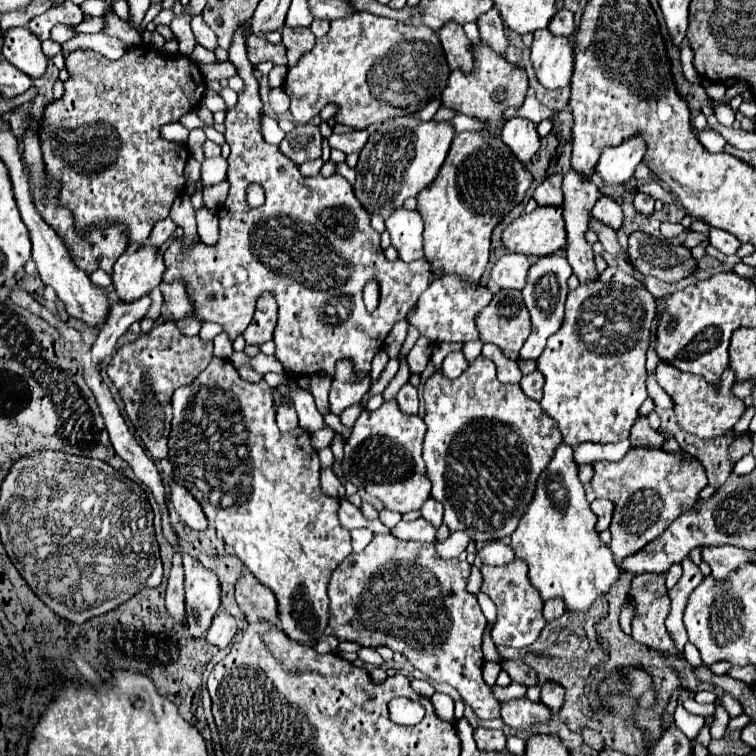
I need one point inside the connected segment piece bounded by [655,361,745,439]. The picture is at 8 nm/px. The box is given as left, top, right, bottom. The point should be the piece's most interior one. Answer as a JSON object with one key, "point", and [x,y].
{"point":[702,409]}

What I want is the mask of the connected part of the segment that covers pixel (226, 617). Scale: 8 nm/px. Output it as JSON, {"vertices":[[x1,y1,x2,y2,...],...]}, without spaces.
{"vertices":[[221,611,221,613,217,613,217,615,213,617,213,623,211,623,211,627,207,629,205,639,207,639,211,645,217,645,219,649,225,649,225,647,233,641,235,631,237,631,235,617]]}

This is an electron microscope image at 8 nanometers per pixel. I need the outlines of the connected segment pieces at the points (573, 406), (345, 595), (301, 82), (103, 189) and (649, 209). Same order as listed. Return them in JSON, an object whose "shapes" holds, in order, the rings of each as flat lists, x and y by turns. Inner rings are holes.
{"shapes":[[[593,281,587,285,579,285,575,291,569,291,567,297,567,317,563,321,563,329,547,341,545,351,537,359,537,369,545,375,543,411,557,421,563,441,571,447,577,447,585,441,593,443,617,443,629,437,629,429,639,415,639,407,647,399,645,389,645,353,649,347,649,327,655,315,655,299,647,289,633,289,617,283],[633,309,629,321,635,329,631,333,615,333,613,315,627,315]],[[375,535,361,553,351,553,333,571,329,631,341,641,355,641,363,647,387,645,407,655,409,663,429,679,455,687,477,717,497,719,501,705,481,675,485,663,481,637,487,621,477,595,467,591,469,575,467,561,441,559,433,543]],[[351,13,347,17,331,21,331,29,325,37,317,39,315,47,305,53,295,67,289,69,285,79,285,93,291,97,291,115,295,123,309,123,329,103,337,105,335,123,343,123,355,129,367,129,393,117,411,115,423,109,429,101,439,99,449,79,449,65,445,61,439,37,427,27,403,25,395,19,375,17,373,13]],[[149,45,127,49,117,61,109,61,95,51,77,49,67,55,65,63,71,73,69,81,65,81,65,93,45,107,37,131,45,169,59,185,59,205,71,211,79,235,87,235,89,231,107,225,123,225,129,243,143,245,155,221,169,215,173,201,185,189,183,169,189,151,179,143,165,141,159,135,159,129,165,123,179,121,183,113,191,111,201,101,205,79,189,57,177,55,163,61]],[[637,193,635,197,635,209,643,215,651,215,653,213,653,205,655,205,655,199,647,193]]]}

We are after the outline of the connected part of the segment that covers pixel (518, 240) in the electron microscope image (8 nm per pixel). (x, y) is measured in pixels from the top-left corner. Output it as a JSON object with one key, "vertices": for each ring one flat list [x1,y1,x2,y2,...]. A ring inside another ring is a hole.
{"vertices":[[537,207,529,215,517,217,501,235,503,247,511,253,539,259,565,247,565,225,561,207]]}

